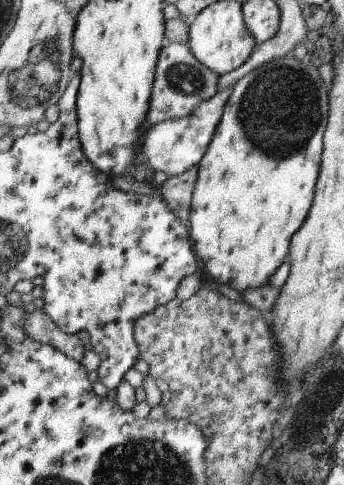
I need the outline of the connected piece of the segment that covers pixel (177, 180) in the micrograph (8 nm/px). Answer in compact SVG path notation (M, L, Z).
M197 166L185 170L179 176L169 177L163 184L161 196L181 220L188 221L191 214L192 198L195 193Z

